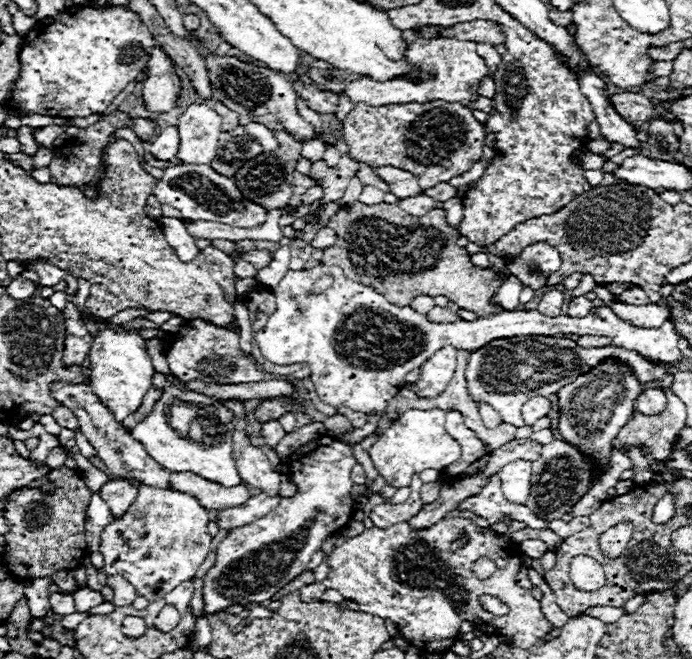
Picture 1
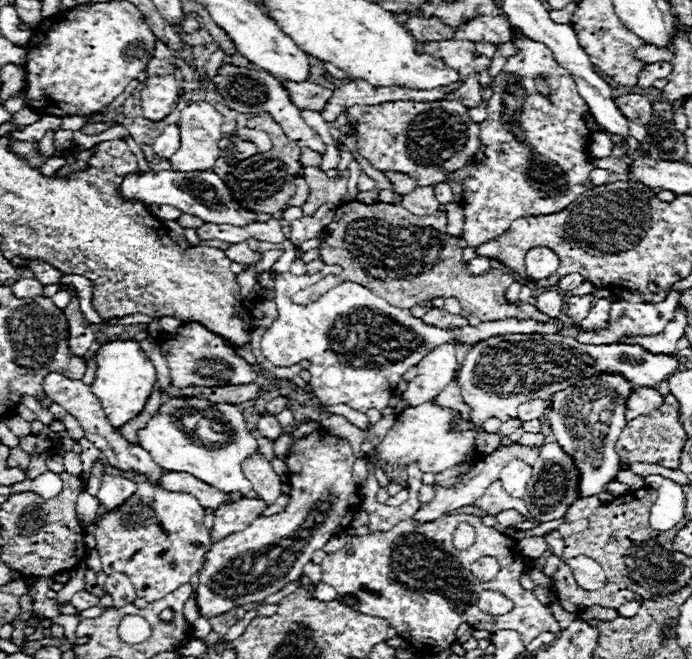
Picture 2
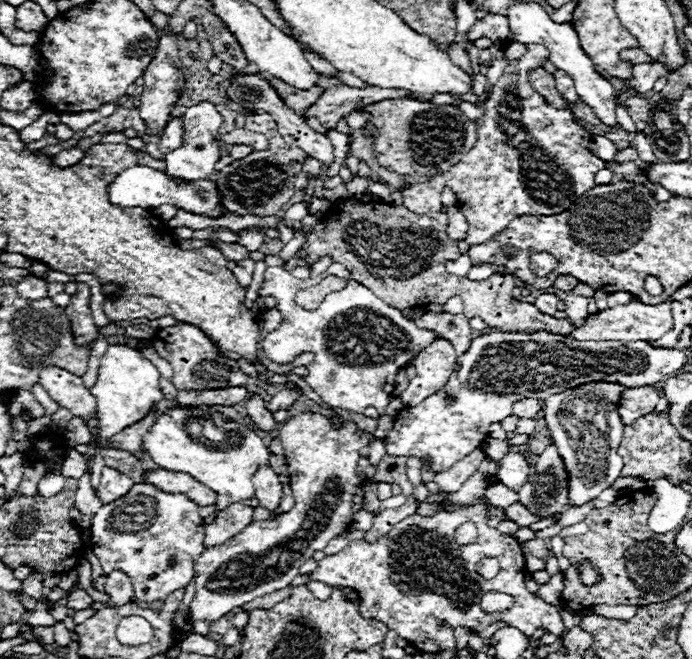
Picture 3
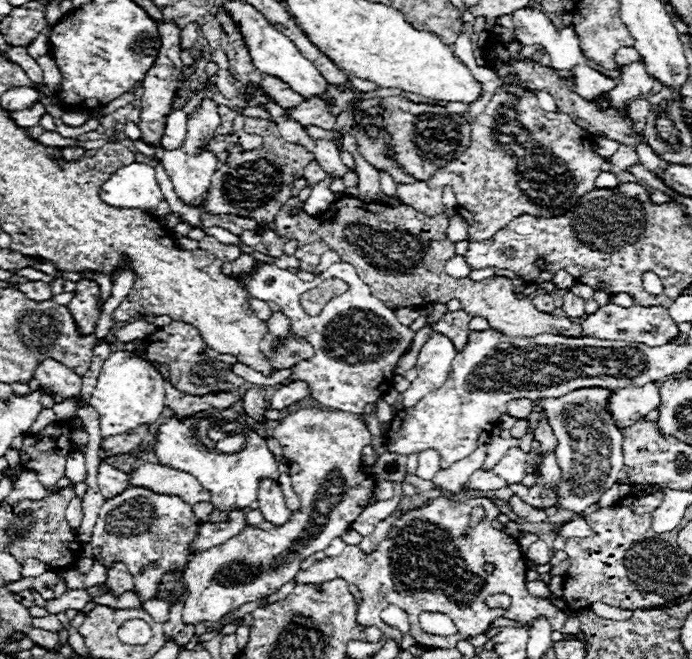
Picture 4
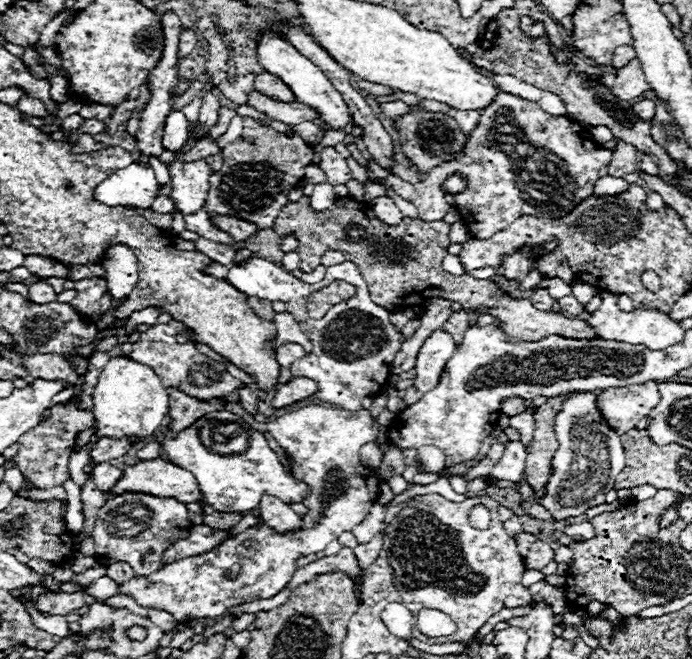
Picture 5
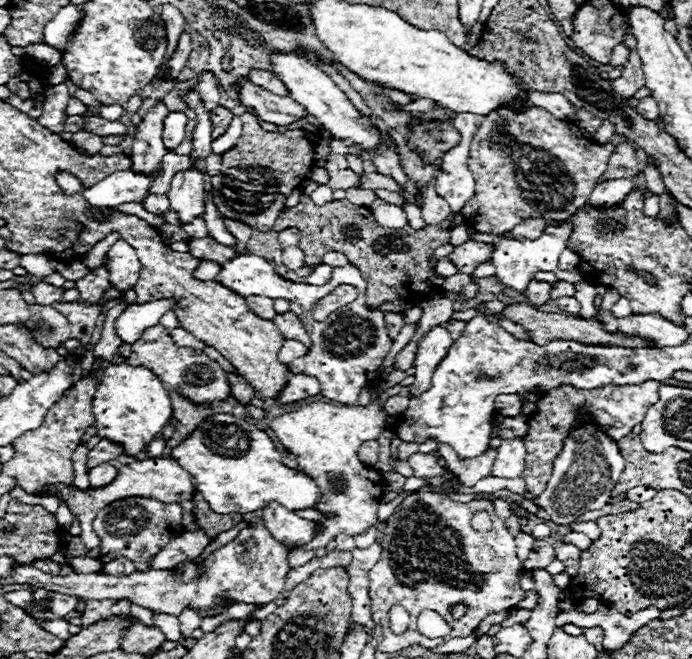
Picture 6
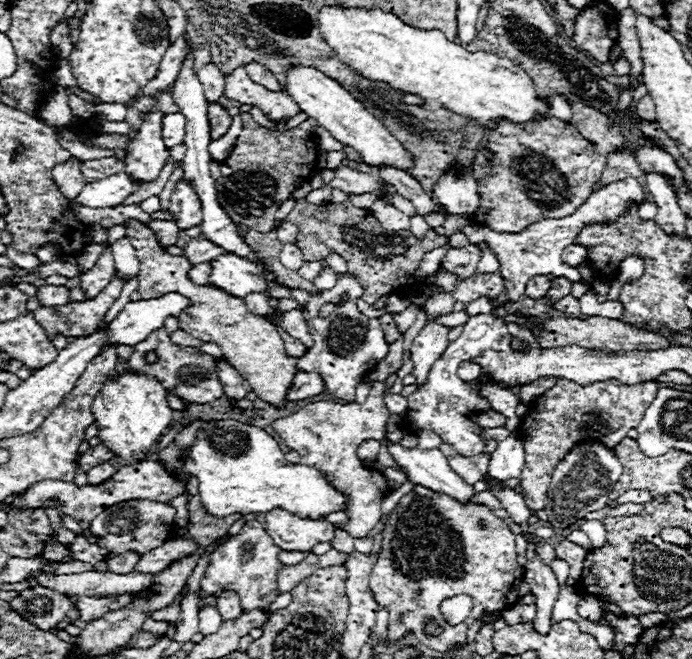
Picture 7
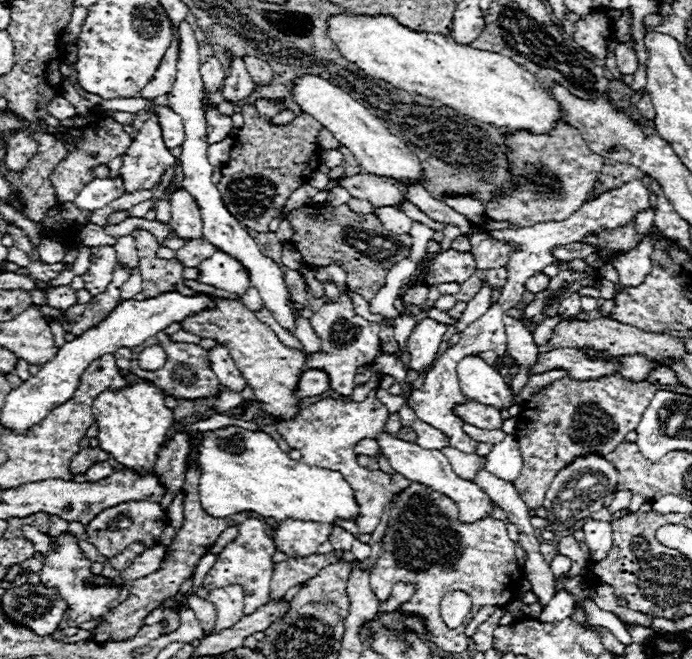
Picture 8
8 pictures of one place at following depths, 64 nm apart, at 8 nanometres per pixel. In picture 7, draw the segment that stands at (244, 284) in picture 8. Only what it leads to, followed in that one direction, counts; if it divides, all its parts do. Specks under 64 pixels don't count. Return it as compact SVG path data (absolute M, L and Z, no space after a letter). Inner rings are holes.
M222 254L210 260L212 272L208 284L222 288L224 292L244 298L250 292L266 292L266 282L262 278L262 268L242 260L234 254Z

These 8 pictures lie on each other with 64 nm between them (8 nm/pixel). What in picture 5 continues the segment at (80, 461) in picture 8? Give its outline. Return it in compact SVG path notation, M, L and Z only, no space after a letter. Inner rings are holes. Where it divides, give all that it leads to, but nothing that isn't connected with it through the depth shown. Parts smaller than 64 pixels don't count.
M100 438L98 444L96 444L96 448L90 450L90 458L92 458L92 464L100 464L100 462L114 460L114 458L118 458L118 456L124 456L130 448L132 448L130 440Z

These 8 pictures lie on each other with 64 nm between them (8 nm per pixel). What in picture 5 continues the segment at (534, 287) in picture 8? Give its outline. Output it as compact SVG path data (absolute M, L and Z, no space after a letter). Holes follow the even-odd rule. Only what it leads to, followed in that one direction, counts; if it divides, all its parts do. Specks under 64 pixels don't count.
M532 288L530 290L530 302L536 306L536 308L542 308L542 310L550 310L554 300L552 296L548 294L548 288Z

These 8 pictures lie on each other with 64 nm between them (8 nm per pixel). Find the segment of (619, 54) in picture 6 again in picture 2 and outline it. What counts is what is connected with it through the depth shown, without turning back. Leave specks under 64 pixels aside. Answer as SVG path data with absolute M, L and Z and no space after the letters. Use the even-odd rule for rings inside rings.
M642 46L634 52L634 58L652 64L652 62L670 62L674 58L674 46L670 50L658 50L654 46Z

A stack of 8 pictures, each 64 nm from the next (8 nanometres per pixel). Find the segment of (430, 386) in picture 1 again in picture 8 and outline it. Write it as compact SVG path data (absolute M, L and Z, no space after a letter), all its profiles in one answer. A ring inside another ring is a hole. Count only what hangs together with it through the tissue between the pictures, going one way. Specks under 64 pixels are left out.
M424 318L416 324L412 334L408 336L408 354L410 354L410 368L412 370L426 370L432 358L438 352L442 336L446 332L446 324L440 324L432 318Z

